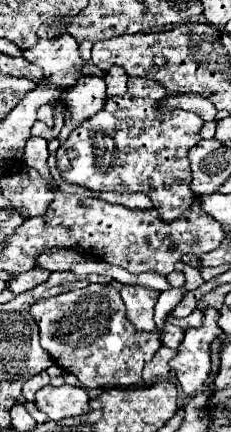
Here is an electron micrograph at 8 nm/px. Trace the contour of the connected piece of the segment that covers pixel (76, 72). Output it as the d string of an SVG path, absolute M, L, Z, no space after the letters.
M67 33L55 39L39 39L35 47L23 51L23 57L41 67L45 79L61 89L73 87L85 75L105 77L103 69L81 59L77 41Z

